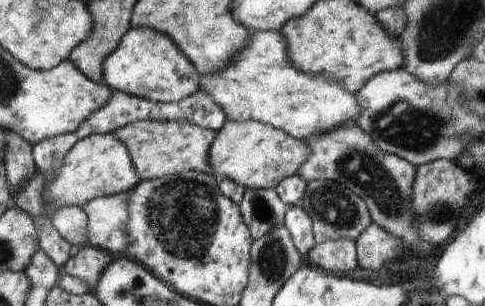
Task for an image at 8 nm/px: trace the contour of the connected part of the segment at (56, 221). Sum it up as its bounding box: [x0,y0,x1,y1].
[51,205,88,244]

